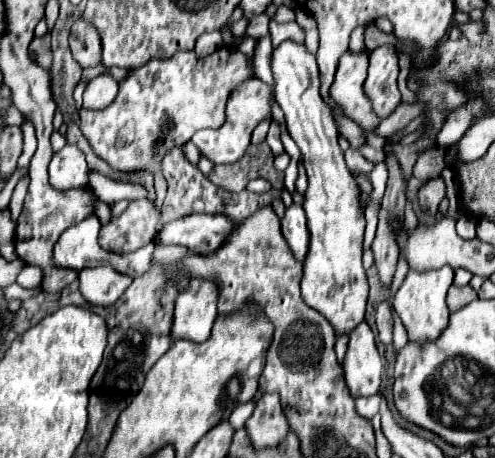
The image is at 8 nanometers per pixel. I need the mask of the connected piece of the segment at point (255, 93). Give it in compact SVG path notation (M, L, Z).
M249 78L247 82L241 82L235 90L231 90L231 98L227 100L225 106L225 124L217 130L201 130L193 136L193 144L199 148L203 156L207 156L213 164L231 164L237 162L249 142L251 142L251 132L253 128L271 114L271 86L257 78Z

